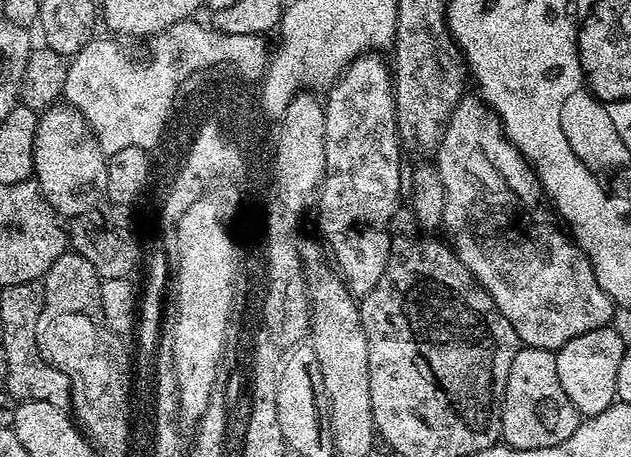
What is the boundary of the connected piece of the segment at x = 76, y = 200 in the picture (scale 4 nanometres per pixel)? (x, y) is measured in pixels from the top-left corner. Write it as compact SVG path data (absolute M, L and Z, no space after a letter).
M57 103L40 114L37 135L34 136L33 177L43 197L61 217L74 219L81 214L94 212L98 204L104 202L108 189L107 155L101 151L87 121L72 106Z

